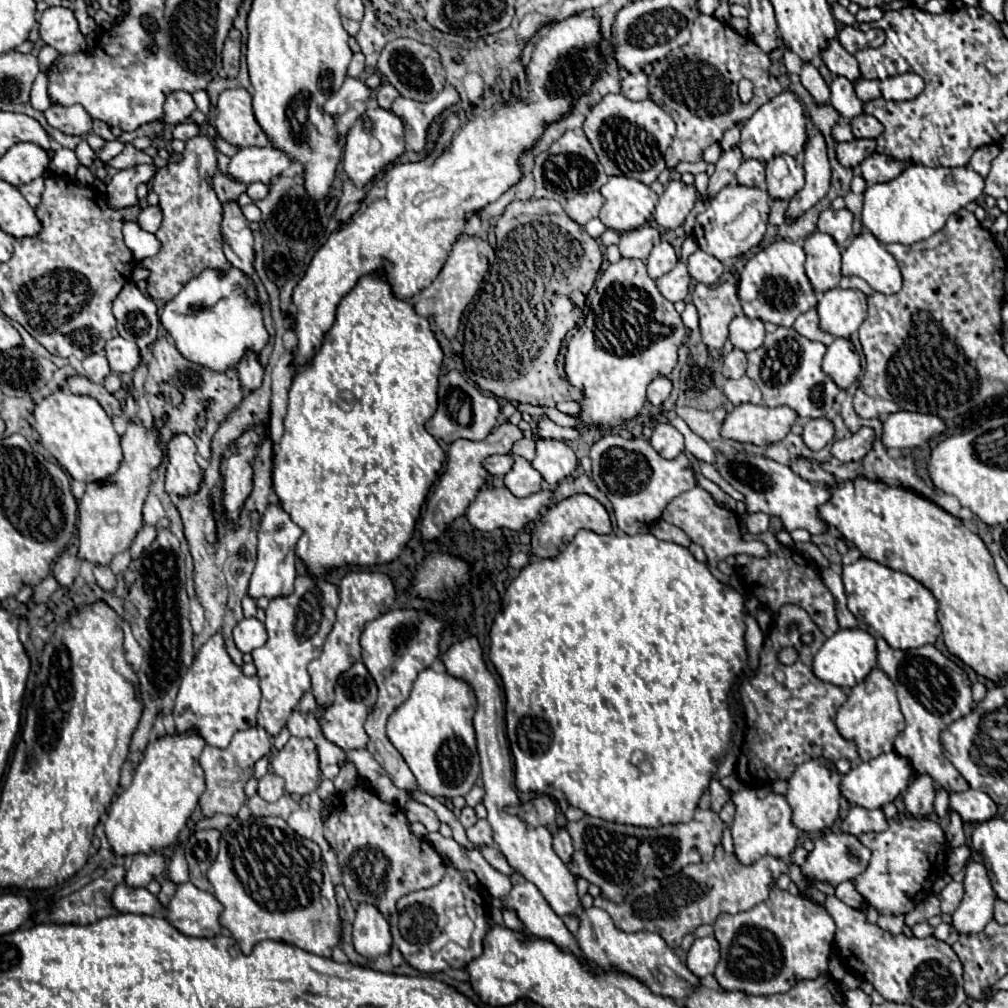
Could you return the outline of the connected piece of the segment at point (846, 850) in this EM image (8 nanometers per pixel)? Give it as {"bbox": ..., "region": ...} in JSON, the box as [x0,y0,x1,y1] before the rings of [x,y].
{"bbox":[800,833,870,885],"region":[[[826,833],[814,839],[814,849],[810,851],[806,863],[800,867],[804,883],[812,885],[816,881],[824,881],[830,885],[840,885],[844,881],[854,879],[856,875],[860,875],[870,859],[870,851],[854,837],[854,835],[846,835],[846,833]]]}

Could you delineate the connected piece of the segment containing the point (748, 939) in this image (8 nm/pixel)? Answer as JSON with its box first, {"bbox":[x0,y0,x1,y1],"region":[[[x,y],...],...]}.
{"bbox":[714,887,836,995],"region":[[[774,887],[770,897],[754,909],[718,917],[714,935],[720,943],[722,959],[714,977],[726,991],[742,991],[746,995],[786,993],[802,979],[818,979],[828,973],[834,931],[836,923],[822,905]]]}

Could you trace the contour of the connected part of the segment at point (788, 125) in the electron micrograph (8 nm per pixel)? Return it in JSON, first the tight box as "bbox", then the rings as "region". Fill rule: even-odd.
{"bbox":[740,91,808,161],"region":[[[782,91],[768,103],[764,103],[742,127],[742,139],[740,139],[740,149],[744,159],[760,159],[768,161],[774,155],[788,153],[792,157],[800,155],[804,151],[804,145],[808,141],[808,115],[806,115],[806,105],[804,101],[794,93],[794,91]]]}

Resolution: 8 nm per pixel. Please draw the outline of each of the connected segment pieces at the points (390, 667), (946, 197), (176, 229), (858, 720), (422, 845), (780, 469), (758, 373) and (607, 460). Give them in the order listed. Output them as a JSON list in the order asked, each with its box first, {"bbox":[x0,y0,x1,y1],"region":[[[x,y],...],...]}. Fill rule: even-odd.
[{"bbox":[360,609,446,791],"region":[[[392,609],[392,611],[386,611],[384,615],[376,617],[374,621],[366,623],[366,627],[360,635],[362,663],[366,665],[366,669],[370,671],[370,675],[376,681],[376,687],[378,687],[378,701],[376,701],[374,709],[370,711],[366,723],[364,723],[364,729],[370,737],[366,749],[384,767],[384,771],[390,775],[392,783],[398,789],[414,791],[416,789],[416,777],[412,775],[412,771],[404,763],[402,755],[396,751],[396,747],[386,737],[386,729],[384,729],[386,719],[400,703],[406,701],[416,675],[422,669],[430,667],[436,661],[436,657],[440,655],[440,635],[442,635],[444,627],[446,627],[446,623],[428,611]]]},{"bbox":[862,165,984,245],"region":[[[910,165],[896,179],[870,185],[864,191],[862,225],[884,245],[912,245],[940,231],[946,225],[946,219],[970,201],[976,201],[982,195],[982,189],[984,179],[972,167],[956,167],[952,183],[952,169],[948,167]]]},{"bbox":[142,135,232,301],"region":[[[198,135],[186,143],[186,157],[180,163],[168,163],[166,167],[158,169],[152,179],[152,189],[160,197],[160,209],[164,215],[162,225],[156,231],[162,249],[158,255],[142,259],[142,265],[150,269],[150,277],[146,283],[148,293],[154,301],[174,299],[178,291],[206,267],[214,267],[220,271],[232,267],[222,249],[222,203],[210,183],[212,175],[218,171],[216,149],[212,141],[204,135]]]},{"bbox":[836,667,904,761],"region":[[[874,667],[864,681],[850,689],[846,703],[836,713],[836,725],[842,737],[858,745],[858,753],[864,761],[894,751],[894,739],[900,731],[904,731],[904,715],[896,699],[894,683],[888,679],[888,675],[884,675],[884,671]]]},{"bbox":[324,783,446,915],"region":[[[360,783],[342,795],[340,805],[324,823],[324,837],[338,849],[342,883],[348,897],[356,903],[376,905],[382,915],[390,915],[400,897],[436,885],[446,871],[442,857],[432,845],[410,831],[404,811],[394,803],[382,801]],[[380,883],[382,887],[378,887]]]},{"bbox":[714,453,830,535],"region":[[[716,453],[714,467],[736,491],[740,491],[746,497],[748,513],[762,511],[766,515],[776,515],[782,519],[782,523],[788,531],[806,529],[812,535],[826,531],[826,523],[820,521],[816,515],[818,505],[822,505],[830,499],[830,491],[826,485],[812,485],[812,483],[804,481],[802,477],[798,477],[788,465],[776,463],[762,455],[734,453],[734,469],[732,469],[732,455]]]},{"bbox":[748,327,840,419],"region":[[[778,327],[774,333],[766,335],[764,343],[756,351],[748,353],[748,377],[760,387],[764,405],[788,405],[806,419],[826,417],[840,389],[834,379],[820,369],[824,353],[824,343],[804,339],[790,327]]]},{"bbox":[588,435,696,535],"region":[[[604,435],[592,445],[588,457],[592,459],[592,479],[596,487],[610,499],[616,523],[628,535],[646,533],[676,495],[696,485],[692,463],[686,453],[680,453],[676,459],[664,459],[654,451],[648,439]]]}]

